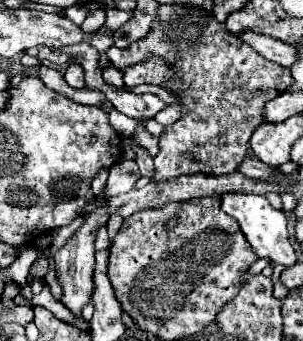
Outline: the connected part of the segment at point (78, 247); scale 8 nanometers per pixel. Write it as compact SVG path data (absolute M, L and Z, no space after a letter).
M106 204L98 206L94 212L86 214L86 220L84 224L72 234L70 240L66 240L66 244L56 250L54 258L56 258L56 276L62 284L62 290L64 290L64 298L62 302L76 314L80 316L82 314L82 306L86 302L90 302L90 292L94 292L94 284L92 284L92 272L94 272L94 240L96 240L96 232L98 228L106 226L108 222L108 216L110 216L110 208Z

